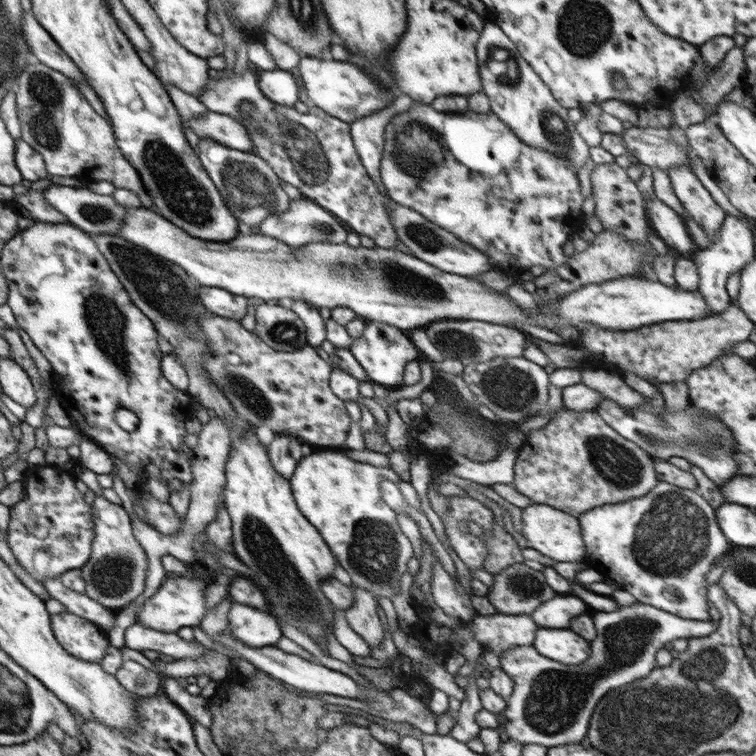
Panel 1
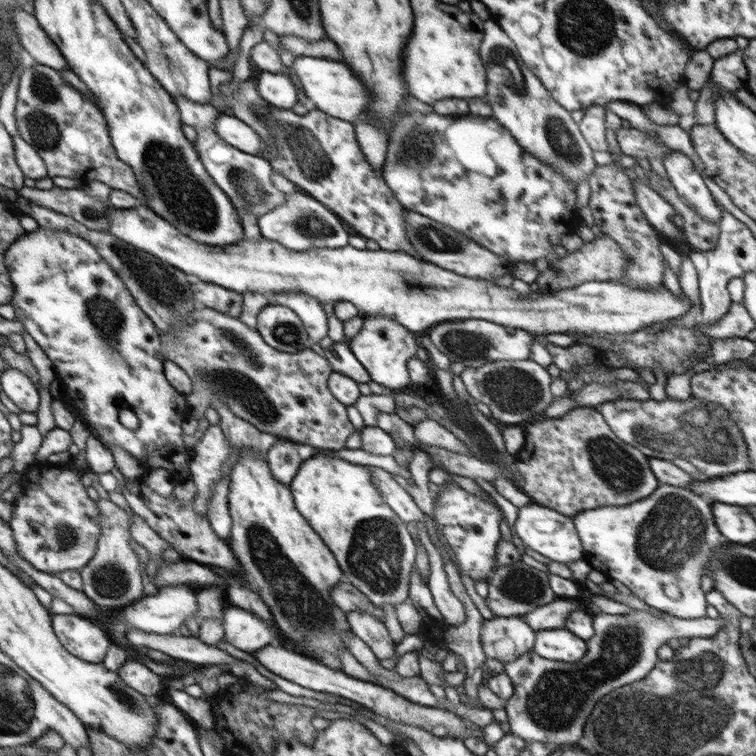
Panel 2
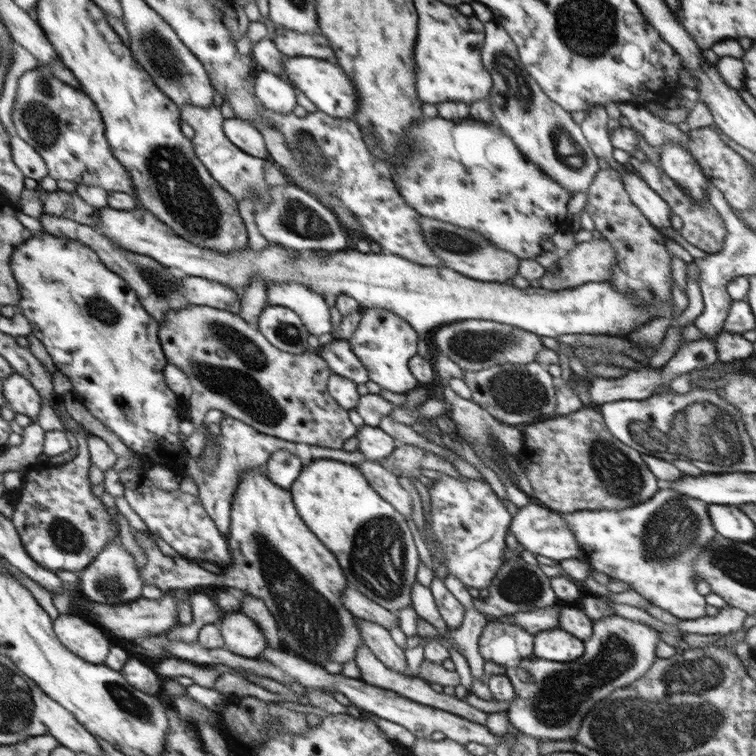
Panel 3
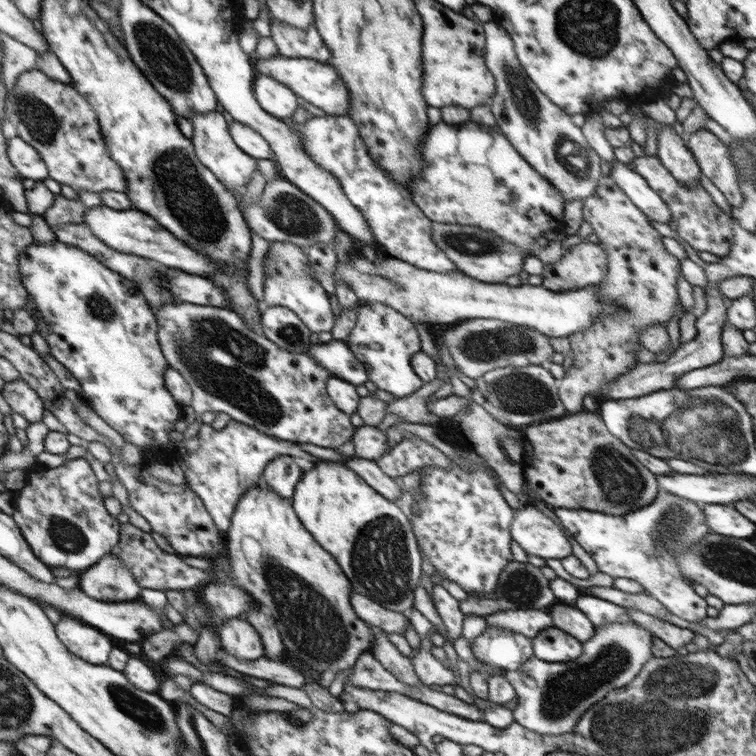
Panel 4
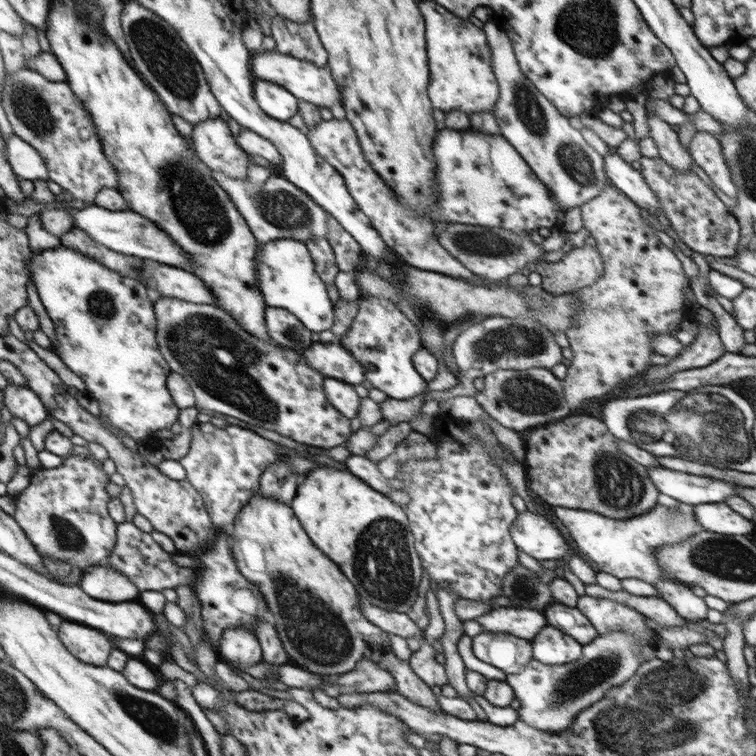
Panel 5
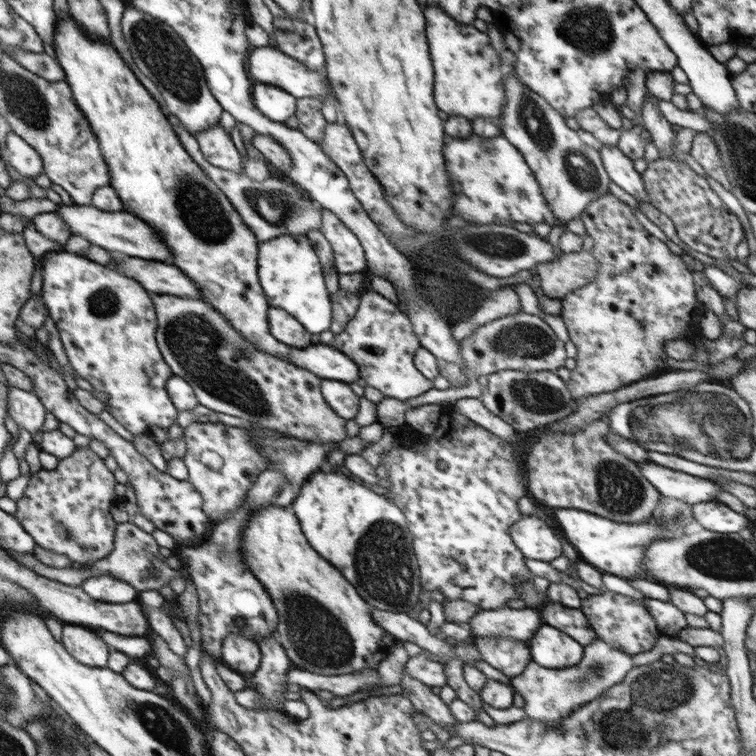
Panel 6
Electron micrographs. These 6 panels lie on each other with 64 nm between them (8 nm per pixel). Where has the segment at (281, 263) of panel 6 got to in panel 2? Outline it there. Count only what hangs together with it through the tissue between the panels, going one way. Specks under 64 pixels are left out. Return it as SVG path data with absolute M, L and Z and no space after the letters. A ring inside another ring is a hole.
M288 291L273 294L268 300L270 305L284 305L291 308L304 323L310 339L319 342L328 334L328 316L323 304L317 301L317 298L298 291Z

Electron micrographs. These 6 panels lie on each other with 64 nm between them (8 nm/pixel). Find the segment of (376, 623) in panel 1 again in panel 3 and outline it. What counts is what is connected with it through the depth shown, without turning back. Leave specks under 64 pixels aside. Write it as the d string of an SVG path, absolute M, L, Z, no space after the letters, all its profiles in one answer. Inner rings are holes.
M356 617L354 620L365 645L372 651L372 654L383 662L386 668L407 675L408 664L404 655L405 649L397 645L390 632L372 621Z

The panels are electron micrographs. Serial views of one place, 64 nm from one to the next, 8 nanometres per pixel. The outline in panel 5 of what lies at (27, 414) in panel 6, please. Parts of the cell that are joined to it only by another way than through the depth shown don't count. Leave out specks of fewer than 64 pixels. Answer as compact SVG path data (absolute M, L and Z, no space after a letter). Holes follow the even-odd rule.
M9 384L4 389L4 402L13 416L22 418L29 427L40 424L50 416L39 395L26 385Z

